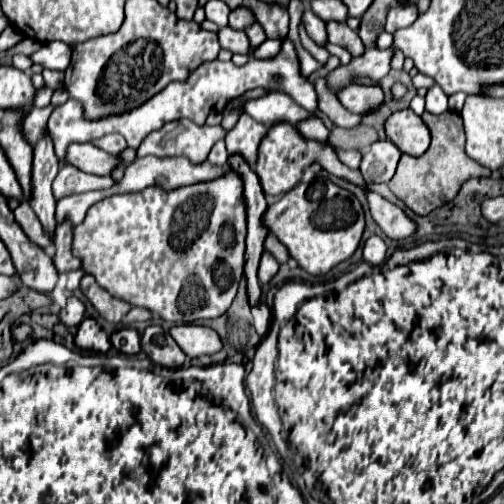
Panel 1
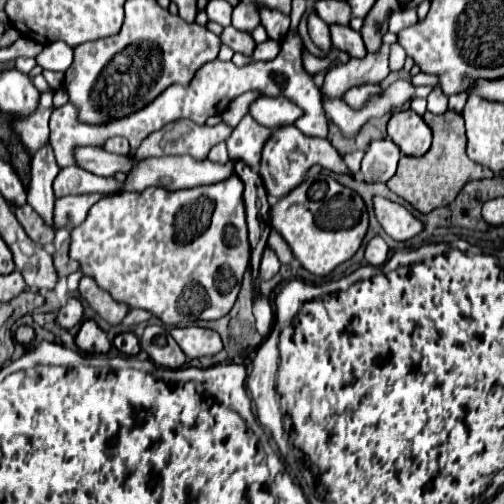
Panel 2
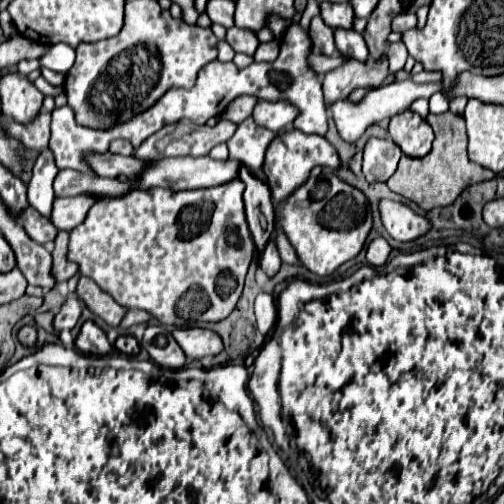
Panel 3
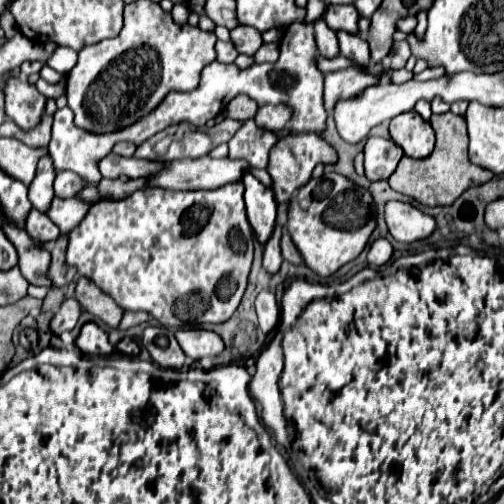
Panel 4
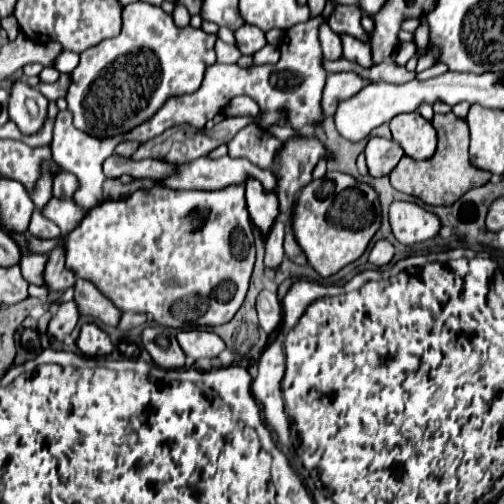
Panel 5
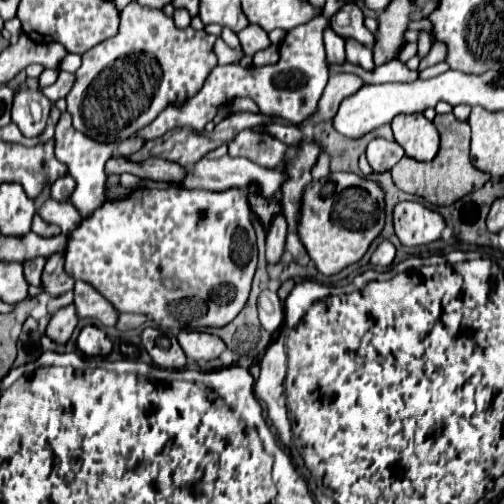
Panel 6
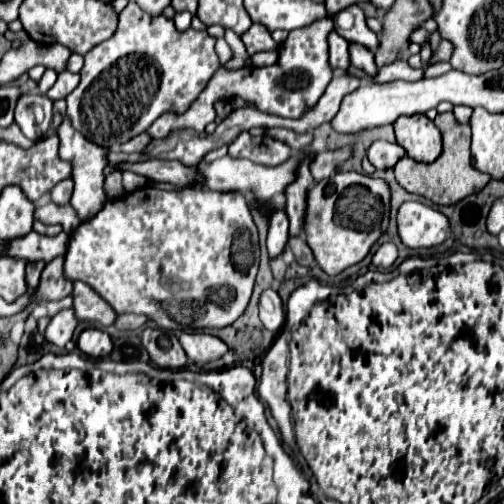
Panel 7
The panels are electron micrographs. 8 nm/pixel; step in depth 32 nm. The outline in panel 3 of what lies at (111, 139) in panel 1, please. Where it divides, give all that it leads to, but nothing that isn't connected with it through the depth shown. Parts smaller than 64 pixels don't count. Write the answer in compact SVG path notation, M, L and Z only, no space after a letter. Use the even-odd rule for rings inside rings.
M114 140L110 144L110 152L112 154L122 154L122 156L130 156L134 154L134 146L128 140Z

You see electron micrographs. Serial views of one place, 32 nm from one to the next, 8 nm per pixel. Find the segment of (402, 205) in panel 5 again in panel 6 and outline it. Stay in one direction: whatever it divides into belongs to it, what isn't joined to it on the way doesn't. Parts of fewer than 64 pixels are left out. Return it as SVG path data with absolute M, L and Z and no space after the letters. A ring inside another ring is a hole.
M400 202L394 208L394 228L404 246L424 246L442 240L446 220L420 202Z

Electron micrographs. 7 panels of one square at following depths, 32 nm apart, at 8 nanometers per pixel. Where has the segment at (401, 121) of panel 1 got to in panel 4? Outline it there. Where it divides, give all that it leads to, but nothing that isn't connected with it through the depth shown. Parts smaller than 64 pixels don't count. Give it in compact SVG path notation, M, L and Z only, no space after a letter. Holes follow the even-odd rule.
M404 112L394 116L390 120L390 136L410 158L430 156L436 144L434 128L418 112Z

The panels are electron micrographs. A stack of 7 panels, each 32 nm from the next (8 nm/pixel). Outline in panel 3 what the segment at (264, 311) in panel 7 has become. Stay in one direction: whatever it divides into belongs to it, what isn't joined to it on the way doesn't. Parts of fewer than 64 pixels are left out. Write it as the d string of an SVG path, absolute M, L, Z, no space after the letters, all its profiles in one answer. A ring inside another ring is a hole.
M260 292L256 296L254 310L256 310L256 328L262 334L268 334L276 326L276 316L278 316L274 296L268 294L268 292Z

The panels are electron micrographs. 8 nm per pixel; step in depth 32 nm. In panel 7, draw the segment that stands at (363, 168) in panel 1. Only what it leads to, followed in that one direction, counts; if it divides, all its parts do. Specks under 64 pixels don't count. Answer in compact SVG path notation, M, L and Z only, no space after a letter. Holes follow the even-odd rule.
M382 140L374 142L368 150L368 160L378 170L394 166L402 156L404 156L404 148L400 144L390 144L390 142L382 142Z

